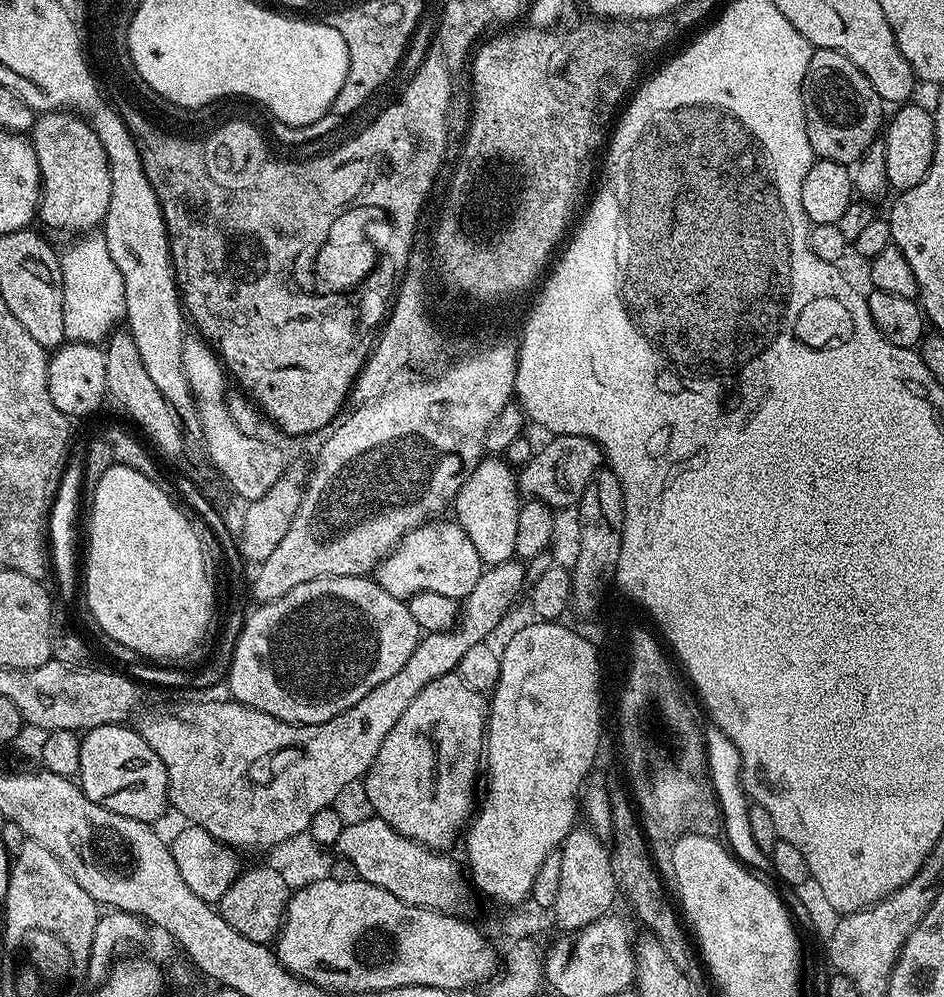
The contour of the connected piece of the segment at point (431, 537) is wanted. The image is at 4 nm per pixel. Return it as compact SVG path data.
M431 519L420 528L407 532L396 543L391 554L384 557L374 569L374 579L380 588L386 590L392 597L403 600L420 592L443 594L455 600L463 600L474 590L474 582L478 582L482 571L478 550L474 550L474 542L470 542L466 530L462 530L459 524L451 519L448 519L449 521L444 519Z

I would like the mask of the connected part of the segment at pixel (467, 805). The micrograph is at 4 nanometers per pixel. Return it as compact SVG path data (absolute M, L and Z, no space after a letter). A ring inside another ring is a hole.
M443 676L426 686L406 706L402 718L394 722L394 730L386 734L386 742L378 750L378 758L363 777L364 796L372 803L371 811L385 820L391 828L406 838L418 841L433 850L448 850L461 839L466 825L478 804L476 771L481 771L482 757L486 752L488 704L485 693L472 689L462 677Z

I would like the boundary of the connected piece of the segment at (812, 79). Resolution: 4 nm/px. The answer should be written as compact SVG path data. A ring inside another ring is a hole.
M825 48L813 51L804 79L804 117L813 157L849 166L855 165L862 159L870 144L881 135L886 124L884 111L884 99L878 94L878 90L874 90L874 86L870 86L870 78L866 78L866 74L862 74L862 70L858 70L858 66L854 66L854 62L846 58L846 54L838 54L838 50Z

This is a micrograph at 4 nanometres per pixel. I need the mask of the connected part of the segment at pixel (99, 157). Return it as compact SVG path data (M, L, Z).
M41 112L32 123L30 139L40 171L39 223L44 223L56 232L79 233L81 230L99 229L110 206L110 166L92 125L84 117L70 112Z

